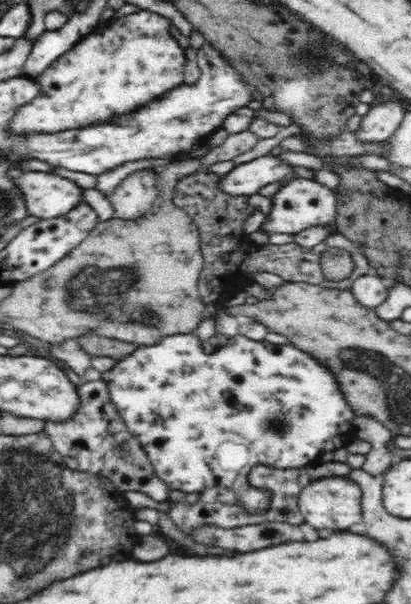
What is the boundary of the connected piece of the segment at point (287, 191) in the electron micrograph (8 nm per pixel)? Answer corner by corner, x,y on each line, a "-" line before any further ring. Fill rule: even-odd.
297,178
289,179
275,195
273,195
272,210
266,217
266,222
260,227
265,235
272,233
293,234
299,233
308,227
327,226
332,235
337,235
336,229
336,207
337,193
329,189
322,182

